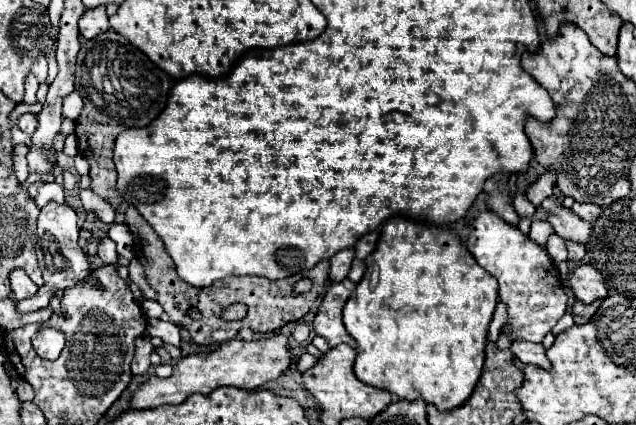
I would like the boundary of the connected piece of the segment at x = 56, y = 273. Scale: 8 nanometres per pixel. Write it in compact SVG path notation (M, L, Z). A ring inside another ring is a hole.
M50 202L50 204L46 204L46 208L40 210L36 254L38 254L38 266L40 266L44 278L46 278L46 284L36 292L34 298L22 300L18 304L20 312L30 312L30 310L38 310L38 308L46 306L50 302L50 298L54 296L54 290L64 290L64 288L70 288L74 284L92 282L94 286L102 288L92 278L92 268L88 266L88 256L84 254L84 250L78 244L78 224L76 224L76 220L78 220L78 216L70 206L62 206L62 204L56 204L56 202Z

